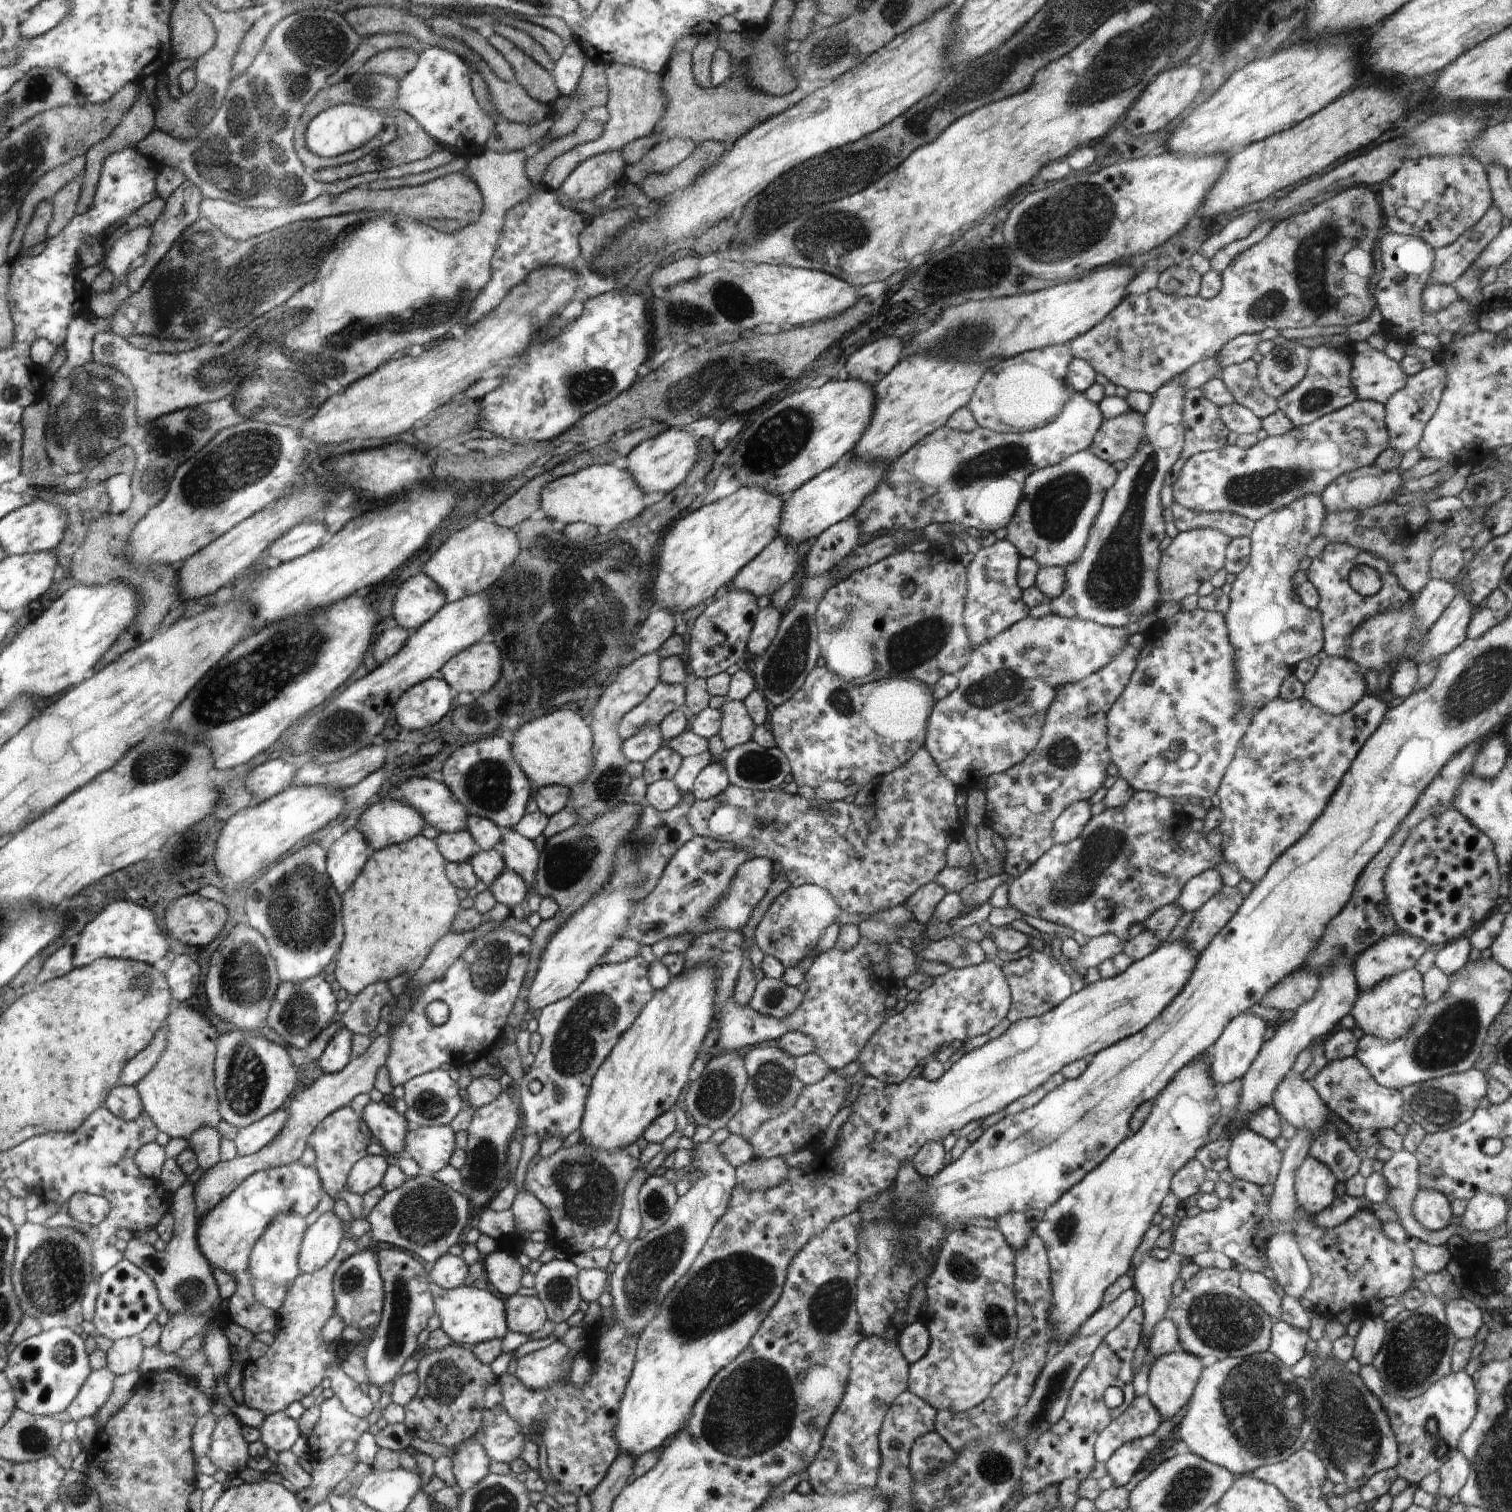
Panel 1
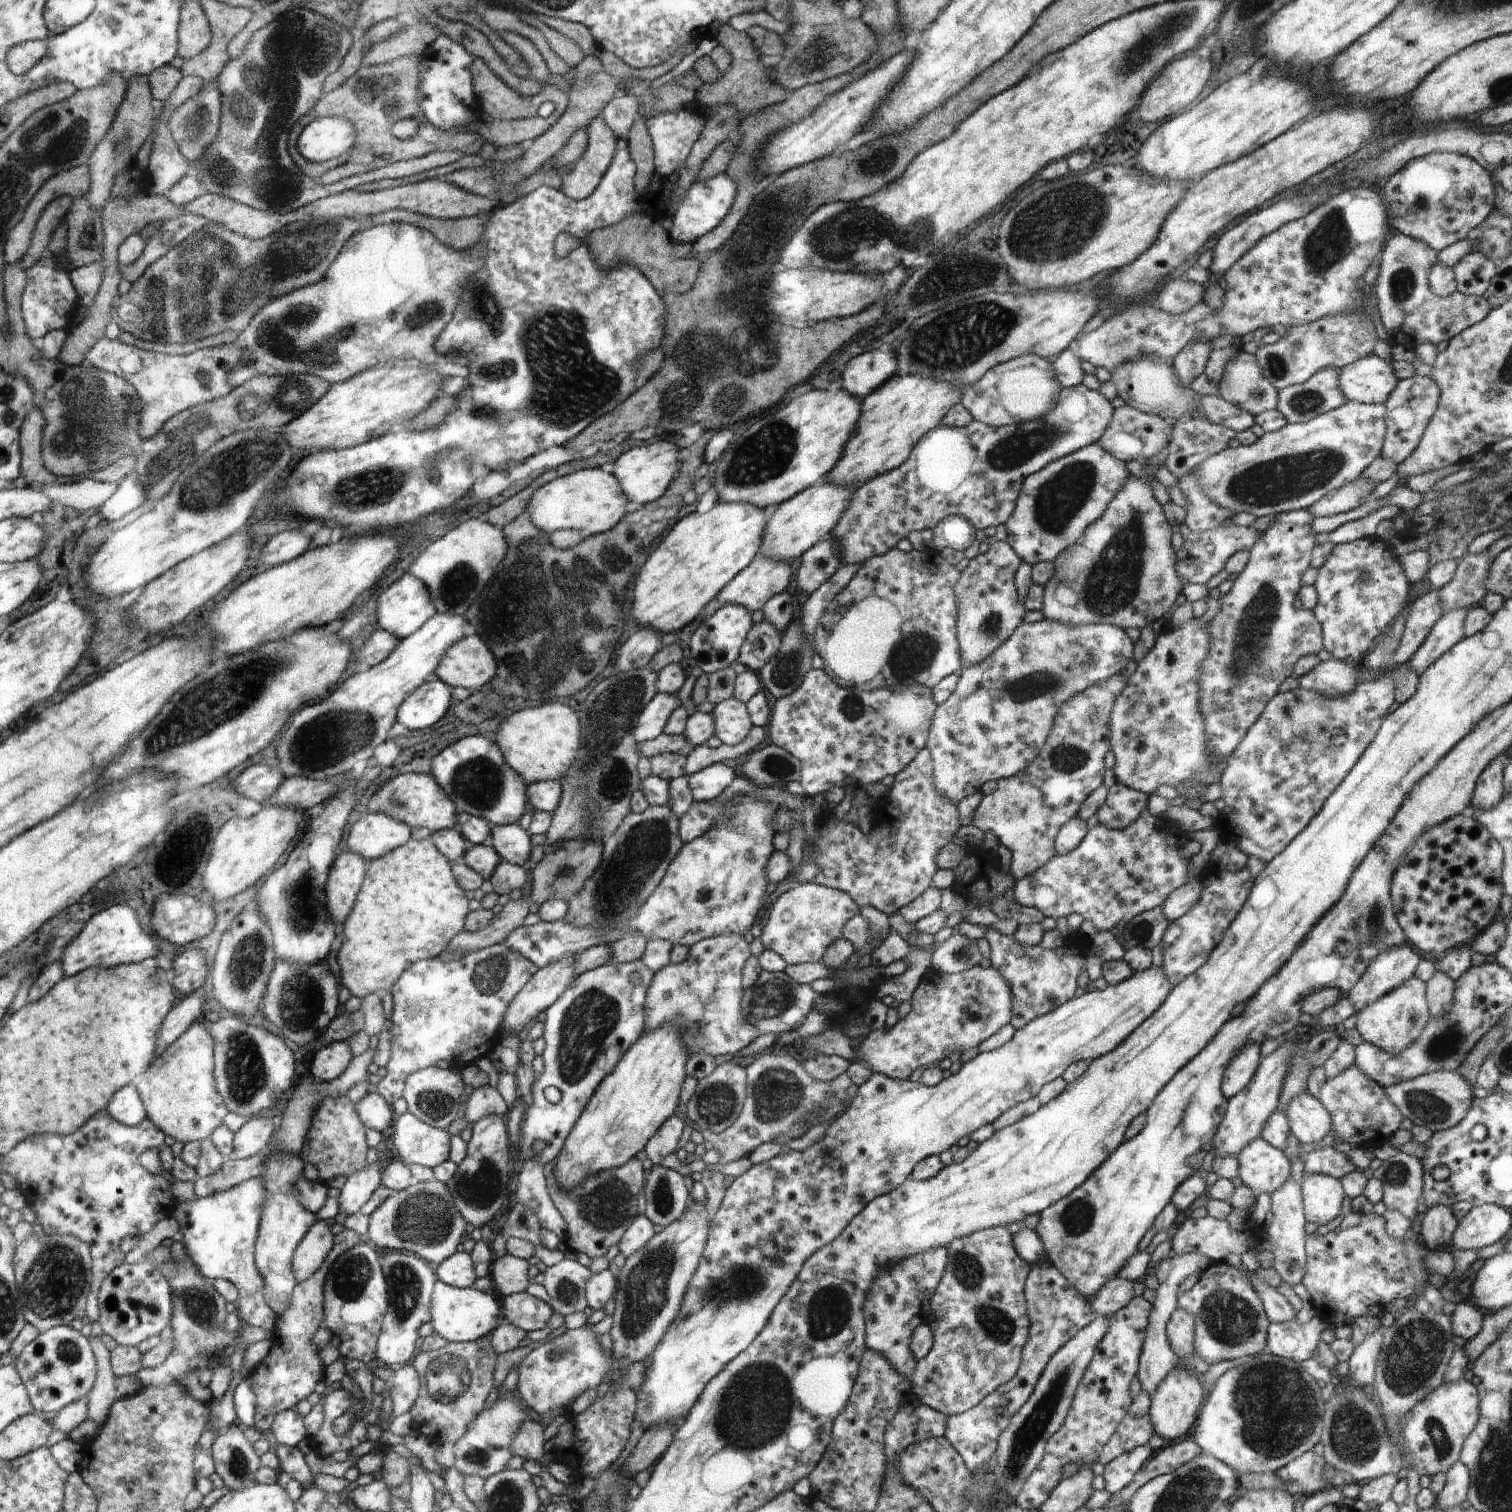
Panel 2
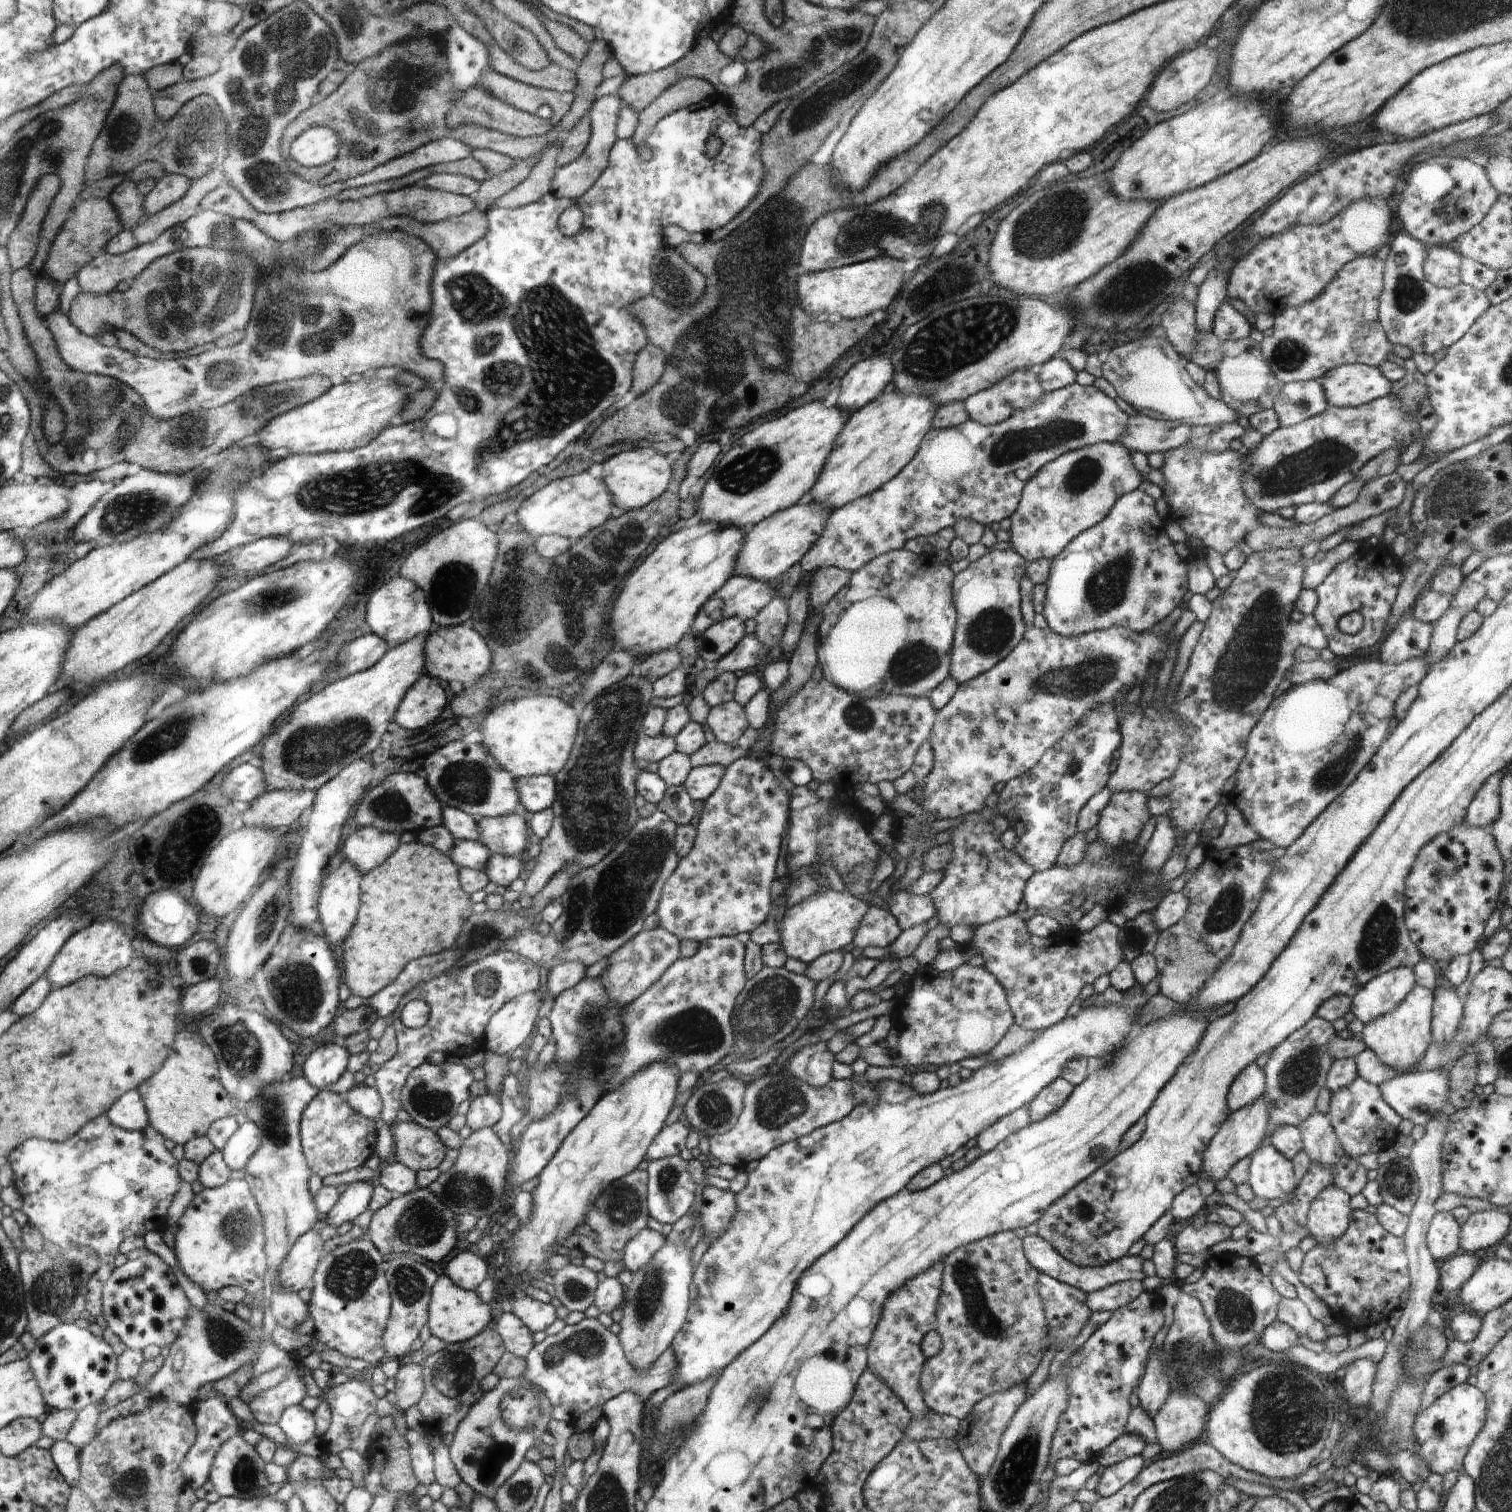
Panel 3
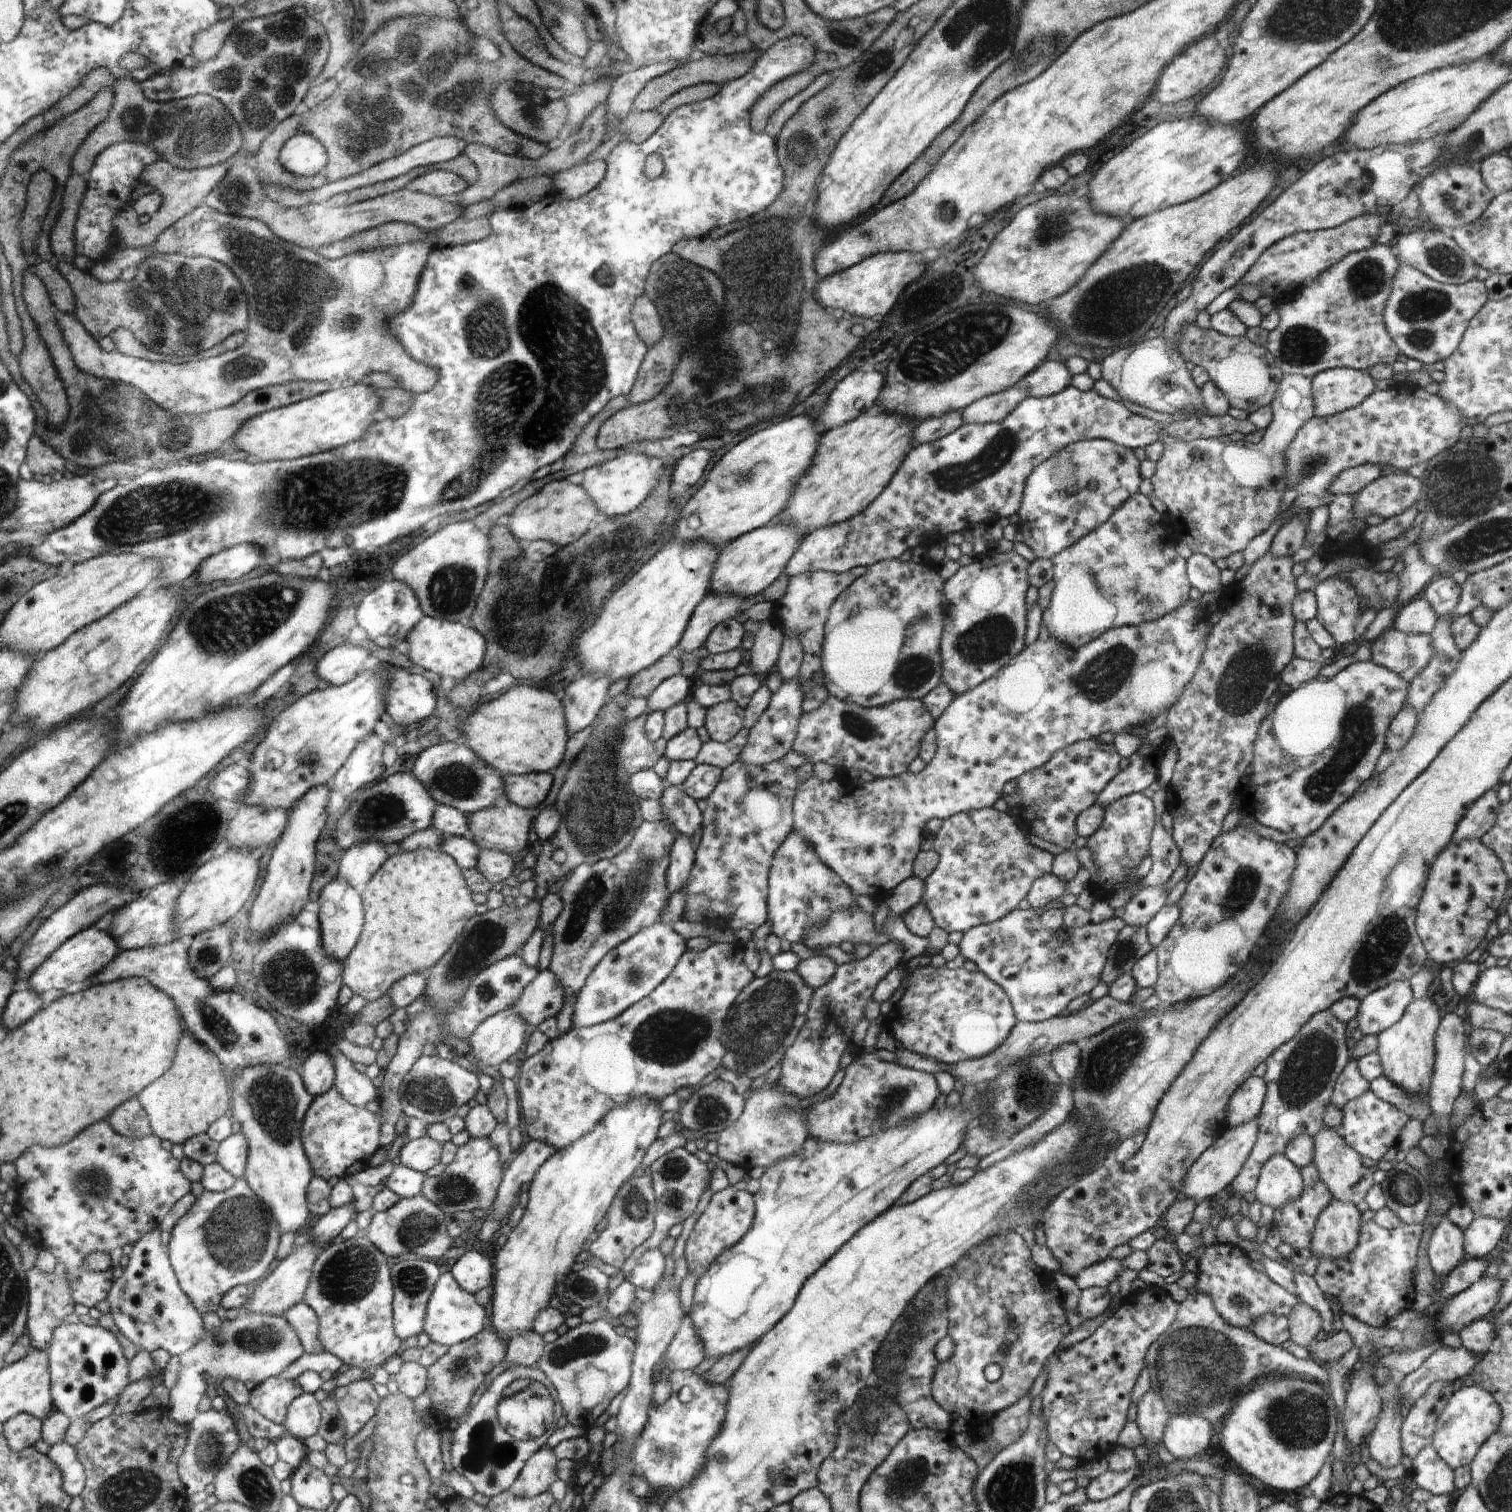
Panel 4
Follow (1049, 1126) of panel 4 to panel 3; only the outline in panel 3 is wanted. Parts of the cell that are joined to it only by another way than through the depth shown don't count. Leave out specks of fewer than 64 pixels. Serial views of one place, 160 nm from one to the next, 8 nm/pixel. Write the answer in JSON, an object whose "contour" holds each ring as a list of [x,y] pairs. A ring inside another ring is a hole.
{"contour":[[[1055,1078],[1029,1102],[1029,1122],[1037,1123],[1050,1116],[1066,1102],[1074,1089],[1075,1086],[1064,1078]]]}

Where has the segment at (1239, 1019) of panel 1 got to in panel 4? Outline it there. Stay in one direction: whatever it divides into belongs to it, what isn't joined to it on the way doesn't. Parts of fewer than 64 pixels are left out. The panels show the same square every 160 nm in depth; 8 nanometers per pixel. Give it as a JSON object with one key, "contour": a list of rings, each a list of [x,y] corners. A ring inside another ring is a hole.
{"contour":[[[1250,1075],[1230,1097],[1225,1126],[1237,1127],[1260,1114],[1267,1088],[1262,1077]]]}

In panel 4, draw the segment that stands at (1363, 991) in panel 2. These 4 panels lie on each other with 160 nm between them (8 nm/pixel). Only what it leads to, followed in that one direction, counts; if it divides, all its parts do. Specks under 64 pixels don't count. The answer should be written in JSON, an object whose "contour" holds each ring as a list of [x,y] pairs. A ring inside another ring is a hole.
{"contour":[[[1395,980],[1365,996],[1358,1009],[1359,1029],[1364,1035],[1377,1036],[1396,1024],[1414,995],[1409,981]]]}

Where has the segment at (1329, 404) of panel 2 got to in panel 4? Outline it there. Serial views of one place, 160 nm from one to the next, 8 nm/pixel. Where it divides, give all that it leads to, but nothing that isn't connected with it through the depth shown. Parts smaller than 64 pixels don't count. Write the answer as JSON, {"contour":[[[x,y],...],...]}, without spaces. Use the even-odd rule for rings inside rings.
{"contour":[[[1294,373],[1283,375],[1277,390],[1277,395],[1274,397],[1274,400],[1270,405],[1273,410],[1273,419],[1272,422],[1270,422],[1270,424],[1265,428],[1261,442],[1251,443],[1242,439],[1238,441],[1231,441],[1228,439],[1221,441],[1220,439],[1205,438],[1194,439],[1191,441],[1183,441],[1172,438],[1168,440],[1168,442],[1164,442],[1163,453],[1160,455],[1159,461],[1156,463],[1156,472],[1154,472],[1154,476],[1151,478],[1151,482],[1154,488],[1152,494],[1164,502],[1167,511],[1172,512],[1174,520],[1183,520],[1185,522],[1186,526],[1188,527],[1189,534],[1192,535],[1192,538],[1196,539],[1196,548],[1192,548],[1192,552],[1200,552],[1204,556],[1211,558],[1213,561],[1216,561],[1219,558],[1226,558],[1235,552],[1242,553],[1246,546],[1248,546],[1252,540],[1262,534],[1262,532],[1264,532],[1264,530],[1266,530],[1270,524],[1274,522],[1274,518],[1278,516],[1278,510],[1280,510],[1282,496],[1284,494],[1284,490],[1286,490],[1284,478],[1286,449],[1292,442],[1292,439],[1296,436],[1298,430],[1300,430],[1300,427],[1315,416],[1314,399],[1311,389],[1311,378]]]}

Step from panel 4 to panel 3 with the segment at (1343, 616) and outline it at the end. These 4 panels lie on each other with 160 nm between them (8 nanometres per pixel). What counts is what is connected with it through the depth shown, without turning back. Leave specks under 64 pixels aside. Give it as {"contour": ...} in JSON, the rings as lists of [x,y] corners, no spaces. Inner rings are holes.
{"contour":[[[1369,542],[1358,554],[1341,562],[1320,582],[1315,588],[1317,605],[1313,615],[1327,638],[1327,648],[1330,648],[1335,656],[1350,656],[1358,648],[1372,648],[1376,642],[1380,643],[1383,640],[1400,583],[1403,581],[1403,575],[1403,564],[1397,560],[1389,546],[1383,543]],[[1349,612],[1360,612],[1364,618],[1363,628],[1355,635],[1347,635],[1338,629],[1338,620]]]}

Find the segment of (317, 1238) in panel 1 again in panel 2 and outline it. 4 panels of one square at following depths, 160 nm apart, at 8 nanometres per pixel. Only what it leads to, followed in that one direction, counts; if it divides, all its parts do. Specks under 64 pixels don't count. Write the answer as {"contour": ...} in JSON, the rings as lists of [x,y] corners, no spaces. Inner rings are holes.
{"contour":[[[317,1219],[316,1224],[305,1234],[293,1254],[293,1274],[298,1282],[308,1281],[320,1268],[324,1258],[334,1246],[334,1236],[326,1221]]]}

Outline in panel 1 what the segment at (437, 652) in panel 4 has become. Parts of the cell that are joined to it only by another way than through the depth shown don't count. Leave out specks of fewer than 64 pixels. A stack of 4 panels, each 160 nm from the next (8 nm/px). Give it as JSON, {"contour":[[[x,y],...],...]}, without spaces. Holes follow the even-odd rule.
{"contour":[[[480,640],[461,653],[453,656],[440,670],[439,676],[444,678],[454,690],[460,692],[488,692],[498,682],[501,675],[501,656],[496,644],[488,644],[488,640]]]}

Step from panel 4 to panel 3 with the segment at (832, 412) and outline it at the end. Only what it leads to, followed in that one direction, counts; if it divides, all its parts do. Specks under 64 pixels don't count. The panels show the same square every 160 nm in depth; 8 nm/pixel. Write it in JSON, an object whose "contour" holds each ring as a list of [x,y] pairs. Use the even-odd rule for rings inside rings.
{"contour":[[[884,356],[857,362],[842,377],[835,406],[850,414],[864,408],[891,387],[893,376],[892,364]]]}

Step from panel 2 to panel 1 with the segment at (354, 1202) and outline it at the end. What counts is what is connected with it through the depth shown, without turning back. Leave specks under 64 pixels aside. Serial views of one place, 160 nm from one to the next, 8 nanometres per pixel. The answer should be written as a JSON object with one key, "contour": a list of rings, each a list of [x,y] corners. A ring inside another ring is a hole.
{"contour":[[[385,1154],[361,1158],[353,1166],[346,1188],[358,1196],[368,1193],[381,1184],[385,1173],[389,1170],[388,1166]]]}

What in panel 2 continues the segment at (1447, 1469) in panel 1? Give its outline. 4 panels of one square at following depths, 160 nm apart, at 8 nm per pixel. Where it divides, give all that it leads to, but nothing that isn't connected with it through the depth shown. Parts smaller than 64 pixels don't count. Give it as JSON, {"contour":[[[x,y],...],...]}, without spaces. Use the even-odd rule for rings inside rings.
{"contour":[[[1460,1460],[1456,1461],[1446,1472],[1444,1488],[1436,1495],[1437,1508],[1448,1510],[1452,1506],[1460,1506],[1467,1500],[1470,1486],[1469,1470]]]}

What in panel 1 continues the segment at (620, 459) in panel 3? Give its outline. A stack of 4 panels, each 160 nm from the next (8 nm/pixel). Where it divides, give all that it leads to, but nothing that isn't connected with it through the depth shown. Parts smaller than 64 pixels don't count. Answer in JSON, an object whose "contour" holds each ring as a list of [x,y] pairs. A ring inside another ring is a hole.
{"contour":[[[670,428],[663,434],[645,440],[633,448],[626,456],[625,469],[644,488],[646,494],[667,493],[690,477],[690,472],[694,464],[698,462],[698,458],[700,458],[700,448],[693,434],[682,428]]]}

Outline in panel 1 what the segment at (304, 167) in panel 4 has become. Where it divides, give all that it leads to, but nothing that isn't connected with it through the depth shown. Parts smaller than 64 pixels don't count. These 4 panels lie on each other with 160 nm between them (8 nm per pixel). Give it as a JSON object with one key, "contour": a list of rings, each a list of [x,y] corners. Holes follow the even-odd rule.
{"contour":[[[356,105],[330,107],[310,122],[310,128],[306,130],[306,146],[316,156],[340,156],[344,152],[352,152],[364,146],[384,128],[386,113],[388,111],[370,110],[370,107]]]}

